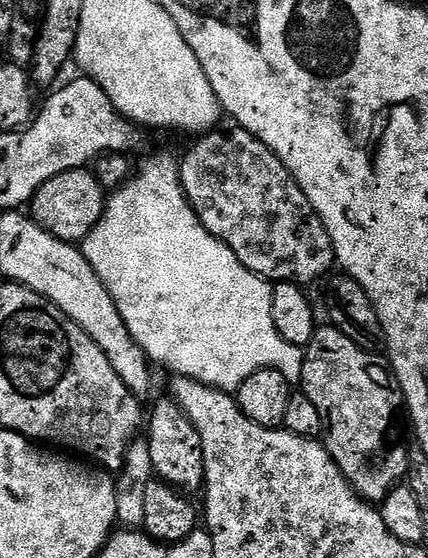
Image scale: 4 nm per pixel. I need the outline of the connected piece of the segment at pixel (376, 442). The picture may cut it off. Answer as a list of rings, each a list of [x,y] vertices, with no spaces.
[[[318,326],[311,341],[303,348],[305,360],[299,387],[311,397],[315,409],[319,409],[319,417],[325,426],[324,445],[347,481],[362,499],[380,505],[409,474],[409,447],[401,444],[401,435],[397,432],[397,414],[403,411],[401,388],[397,386],[397,377],[384,354],[363,349],[337,326],[328,326]]]

